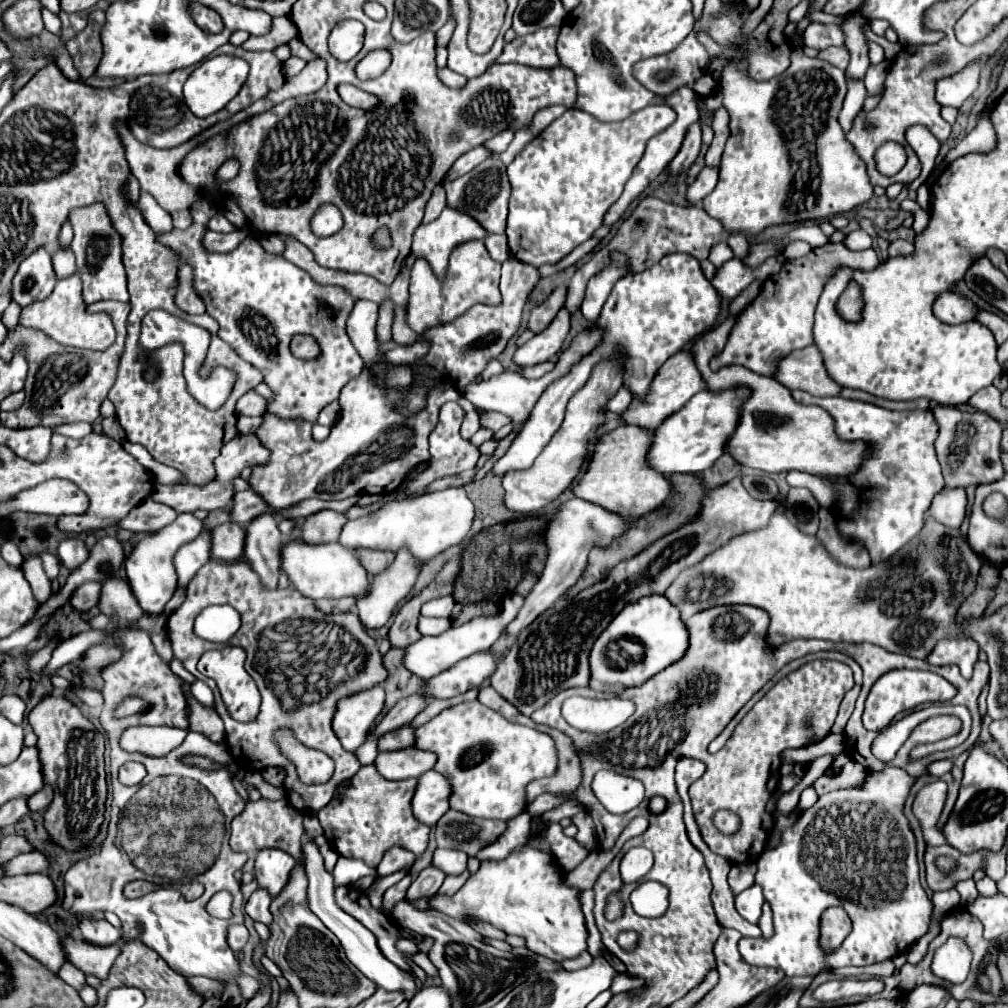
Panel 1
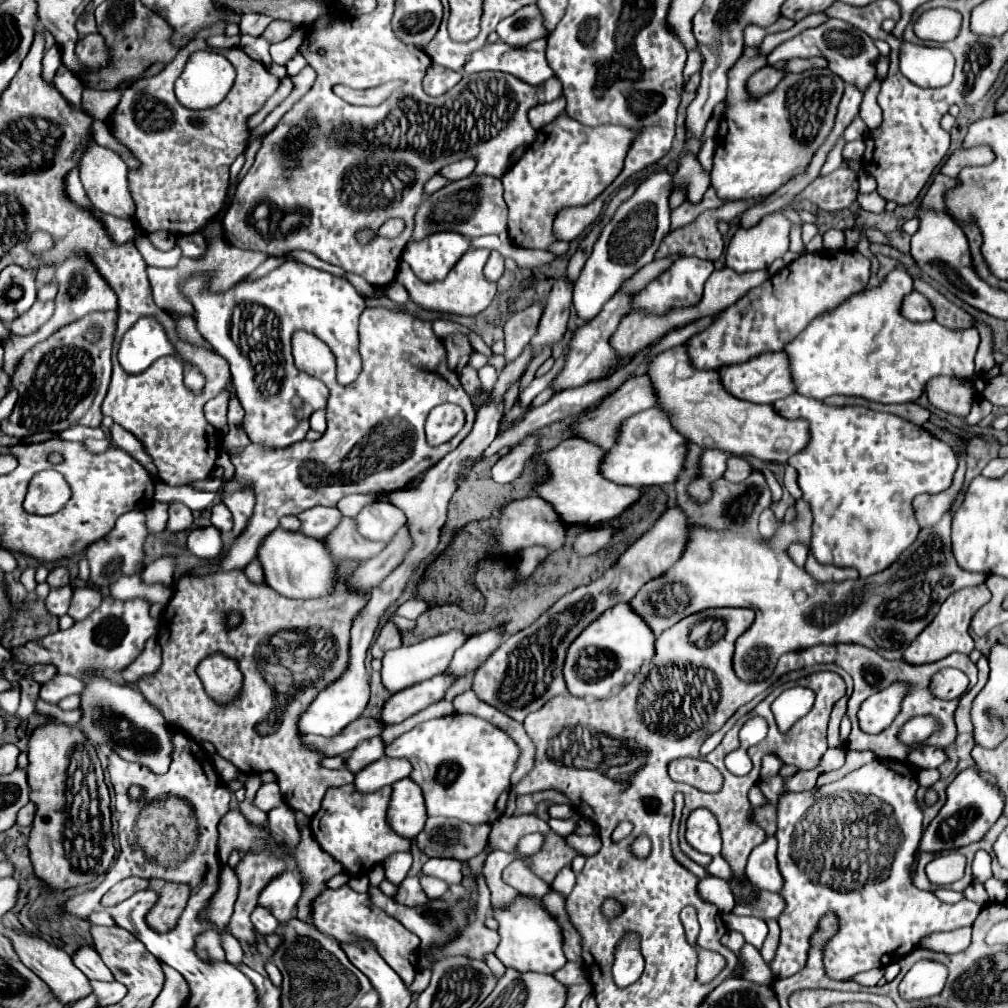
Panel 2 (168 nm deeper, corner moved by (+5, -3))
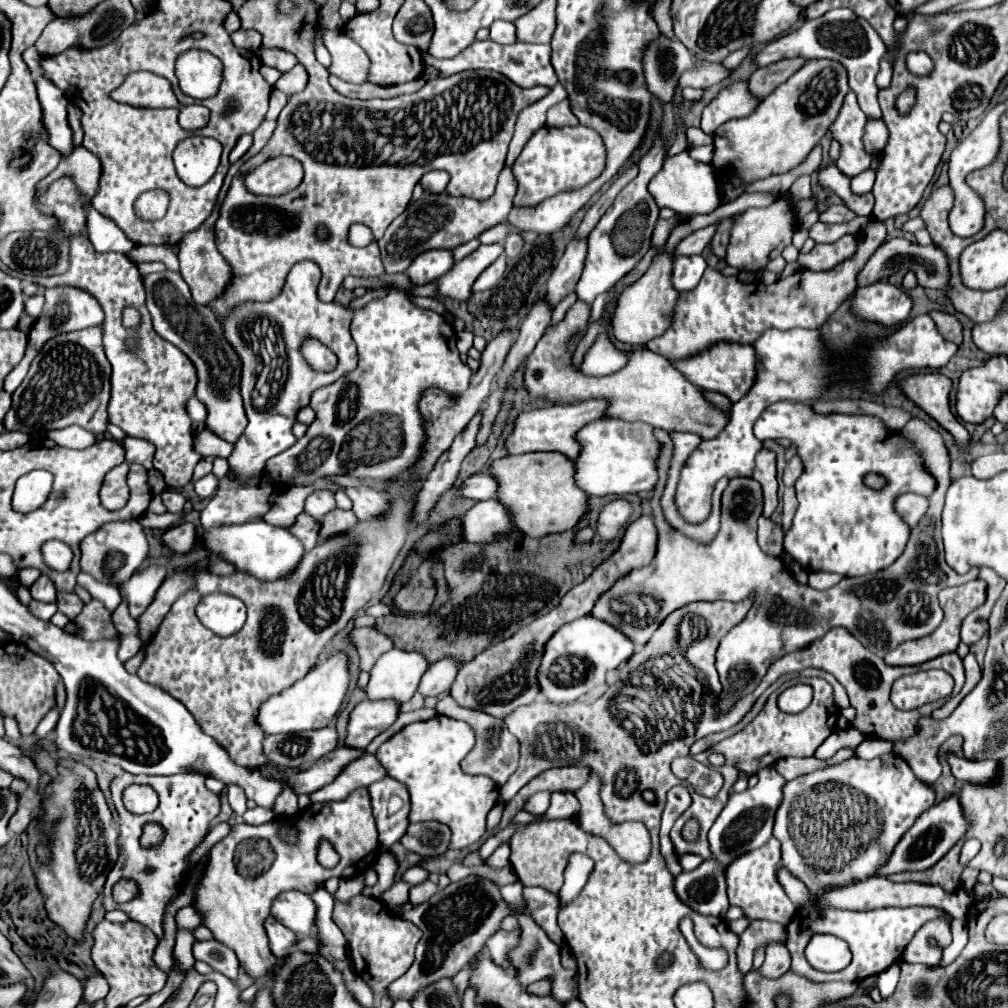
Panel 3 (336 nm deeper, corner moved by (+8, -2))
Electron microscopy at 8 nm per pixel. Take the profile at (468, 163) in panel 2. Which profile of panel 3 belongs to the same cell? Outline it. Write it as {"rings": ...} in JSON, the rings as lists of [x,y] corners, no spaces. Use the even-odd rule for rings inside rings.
{"rings":[[[434,170],[434,172],[428,172],[426,176],[422,176],[420,184],[430,190],[430,192],[444,192],[446,186],[450,182],[450,174],[444,172],[444,170]]]}

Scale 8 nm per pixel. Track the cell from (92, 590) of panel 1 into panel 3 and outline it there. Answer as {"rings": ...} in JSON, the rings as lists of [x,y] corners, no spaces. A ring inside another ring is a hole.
{"rings":[[[32,600],[28,604],[28,608],[34,612],[34,616],[42,618],[42,620],[50,620],[54,614],[56,614],[56,604],[46,604],[46,602],[38,602],[38,600]]]}

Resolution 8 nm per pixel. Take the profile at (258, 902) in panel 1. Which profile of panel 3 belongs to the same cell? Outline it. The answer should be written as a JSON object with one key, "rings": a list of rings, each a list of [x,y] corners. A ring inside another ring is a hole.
{"rings":[[[268,916],[264,920],[264,928],[266,928],[266,934],[268,934],[268,940],[270,940],[270,950],[274,952],[274,956],[282,958],[288,954],[288,948],[294,944],[296,940],[296,934],[290,932],[286,926],[282,926],[278,920],[274,920],[272,916]]]}

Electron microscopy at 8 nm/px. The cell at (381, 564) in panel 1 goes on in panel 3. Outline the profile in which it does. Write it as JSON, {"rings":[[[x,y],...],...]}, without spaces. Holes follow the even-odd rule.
{"rings":[[[338,510],[336,512],[330,512],[324,520],[322,520],[322,526],[320,526],[320,536],[318,540],[320,542],[326,542],[338,534],[346,534],[350,532],[354,526],[358,524],[358,518],[354,516],[354,512],[344,512],[344,510]]]}

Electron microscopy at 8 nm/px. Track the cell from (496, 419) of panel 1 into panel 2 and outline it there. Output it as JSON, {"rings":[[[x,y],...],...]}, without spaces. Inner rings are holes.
{"rings":[[[373,501],[359,511],[355,521],[359,533],[365,539],[389,543],[393,535],[405,525],[405,513],[387,501]]]}

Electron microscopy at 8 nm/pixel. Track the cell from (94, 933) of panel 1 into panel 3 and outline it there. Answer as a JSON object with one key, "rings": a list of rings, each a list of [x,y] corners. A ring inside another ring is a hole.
{"rings":[[[94,972],[94,974],[86,980],[86,984],[84,984],[84,1000],[88,1000],[88,1002],[100,1000],[100,998],[104,998],[108,992],[110,992],[110,986],[108,986],[108,980],[104,978],[102,972]]]}

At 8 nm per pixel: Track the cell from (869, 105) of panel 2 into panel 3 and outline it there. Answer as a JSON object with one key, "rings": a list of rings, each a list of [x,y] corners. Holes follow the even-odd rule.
{"rings":[[[870,118],[866,122],[866,130],[864,130],[864,148],[868,154],[880,154],[880,150],[886,146],[886,140],[888,140],[888,130],[886,130],[886,124],[882,120],[876,120],[876,118]]]}

